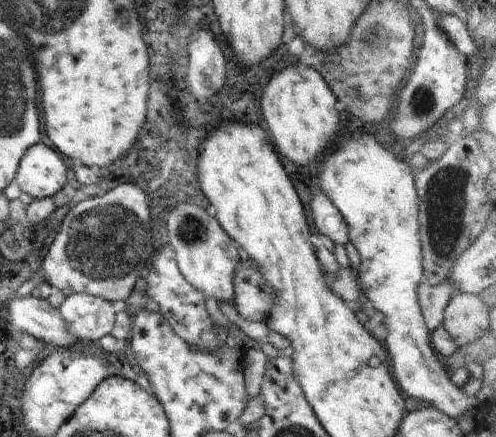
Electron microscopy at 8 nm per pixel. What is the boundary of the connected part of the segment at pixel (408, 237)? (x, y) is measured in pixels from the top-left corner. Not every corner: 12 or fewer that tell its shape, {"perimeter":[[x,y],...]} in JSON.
{"perimeter":[[359,131],[321,191],[359,252],[401,391],[458,420],[417,301],[426,282],[415,170]]}

